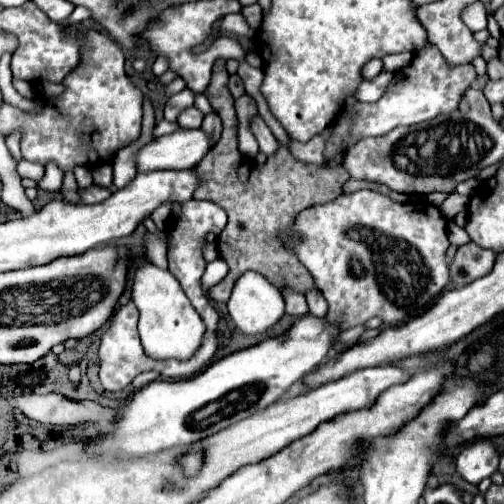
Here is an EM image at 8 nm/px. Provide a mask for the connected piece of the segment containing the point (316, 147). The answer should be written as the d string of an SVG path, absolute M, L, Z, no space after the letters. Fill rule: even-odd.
M326 129L324 133L320 133L318 137L310 139L308 143L300 143L300 141L290 141L290 153L296 157L296 159L302 159L306 163L316 163L316 165L326 165L324 157L322 157L322 151L324 151L324 143L326 143L326 137L330 135L332 129Z

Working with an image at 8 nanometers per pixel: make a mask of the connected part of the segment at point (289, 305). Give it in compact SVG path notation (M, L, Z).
M282 289L284 301L286 301L286 313L294 315L294 317L302 317L308 313L308 305L302 293L296 293L292 289Z

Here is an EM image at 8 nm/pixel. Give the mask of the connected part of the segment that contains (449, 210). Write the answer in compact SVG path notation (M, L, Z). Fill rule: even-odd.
M454 191L454 193L450 193L450 195L446 197L446 201L440 205L440 211L442 211L442 215L444 215L446 219L452 219L456 213L464 211L466 205L468 205L468 197L462 197L460 193Z

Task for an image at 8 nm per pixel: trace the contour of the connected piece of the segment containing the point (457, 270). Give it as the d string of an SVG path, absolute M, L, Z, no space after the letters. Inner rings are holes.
M474 243L462 245L456 251L454 261L450 263L450 281L456 287L464 287L482 275L488 275L494 265L496 253L486 251Z

